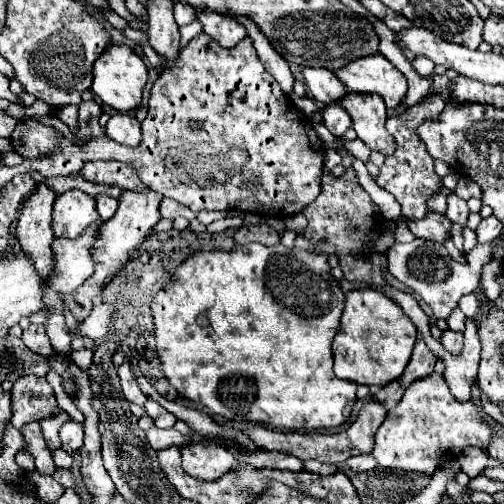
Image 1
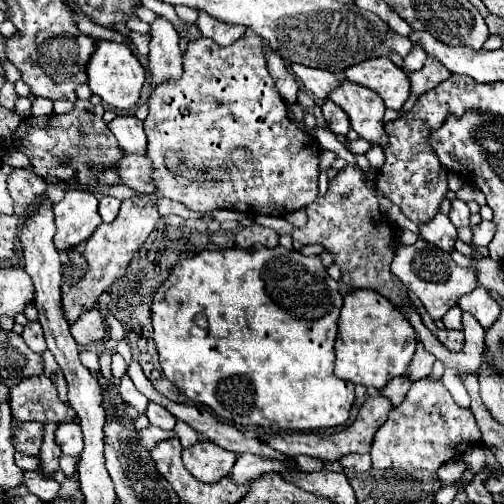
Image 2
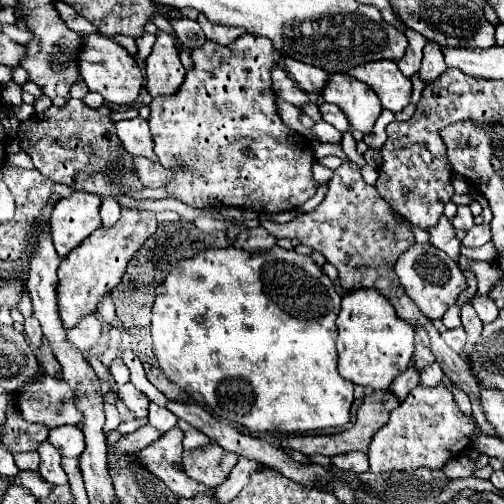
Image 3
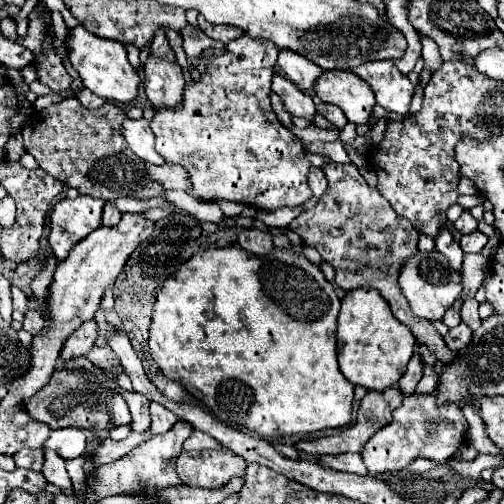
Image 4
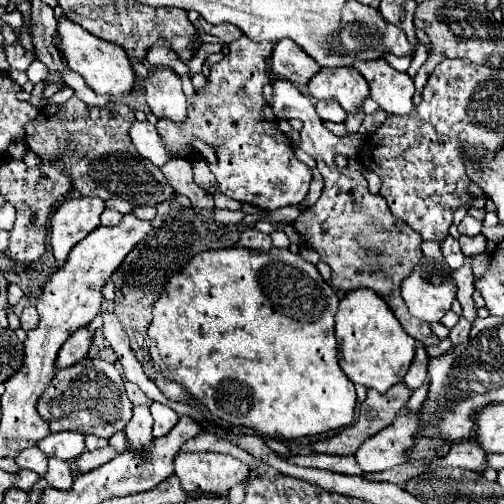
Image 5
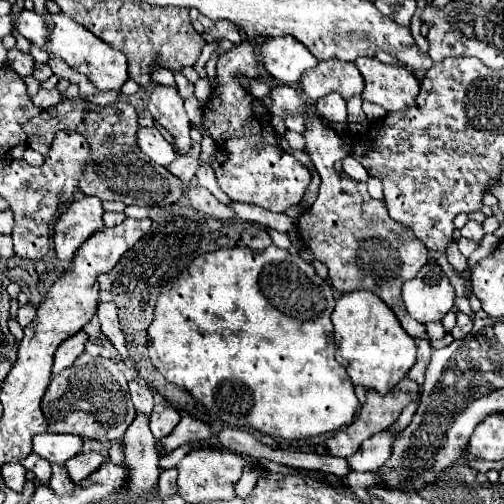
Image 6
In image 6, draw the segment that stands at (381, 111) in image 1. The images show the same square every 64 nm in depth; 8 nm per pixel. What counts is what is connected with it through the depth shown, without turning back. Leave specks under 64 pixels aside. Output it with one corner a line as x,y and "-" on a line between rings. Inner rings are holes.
332,58
328,60
328,64
322,64
318,68
306,70
300,78
300,88
310,100
318,100
332,90
340,92
346,100
362,92
364,80
352,62
340,62
338,58
-
322,64
326,66
326,70
322,70

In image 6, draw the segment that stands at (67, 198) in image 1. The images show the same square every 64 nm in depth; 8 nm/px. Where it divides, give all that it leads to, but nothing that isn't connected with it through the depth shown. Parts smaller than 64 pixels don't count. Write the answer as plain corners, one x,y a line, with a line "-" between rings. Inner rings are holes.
86,196
84,200
72,202
68,206
68,210
58,218
58,222
54,226
54,250
56,250
58,260
62,260
62,262
72,262
74,260
76,250
88,240
88,236
92,236
92,234
96,234
98,230
104,228
102,214
104,214
104,210
102,210
102,200
100,198

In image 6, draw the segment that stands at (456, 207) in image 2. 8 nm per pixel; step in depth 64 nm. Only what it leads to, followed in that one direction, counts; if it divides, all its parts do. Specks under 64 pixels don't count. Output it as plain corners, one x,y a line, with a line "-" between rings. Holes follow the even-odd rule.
468,220
466,226
462,228
462,236
464,236
464,238
470,238
470,240
474,240
474,242
478,244
478,242
482,240
482,236
484,236
482,224
478,224
478,222
474,222
474,220

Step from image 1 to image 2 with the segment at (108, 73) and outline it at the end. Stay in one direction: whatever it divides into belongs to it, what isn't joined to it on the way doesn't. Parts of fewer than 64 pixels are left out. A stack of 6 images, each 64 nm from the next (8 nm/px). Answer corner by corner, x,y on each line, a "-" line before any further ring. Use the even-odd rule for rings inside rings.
98,40
94,54
86,64
86,74
92,94
98,94
108,106
130,110
140,98
140,90
144,84
144,68
140,66
138,58
132,54
132,50
126,44

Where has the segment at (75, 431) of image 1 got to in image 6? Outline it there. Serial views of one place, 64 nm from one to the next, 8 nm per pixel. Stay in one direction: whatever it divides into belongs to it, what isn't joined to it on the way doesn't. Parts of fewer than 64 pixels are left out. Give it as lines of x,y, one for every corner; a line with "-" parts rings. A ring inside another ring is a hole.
38,434
32,438
34,454
48,460
50,464
64,464
76,456
82,448
82,438
72,434

